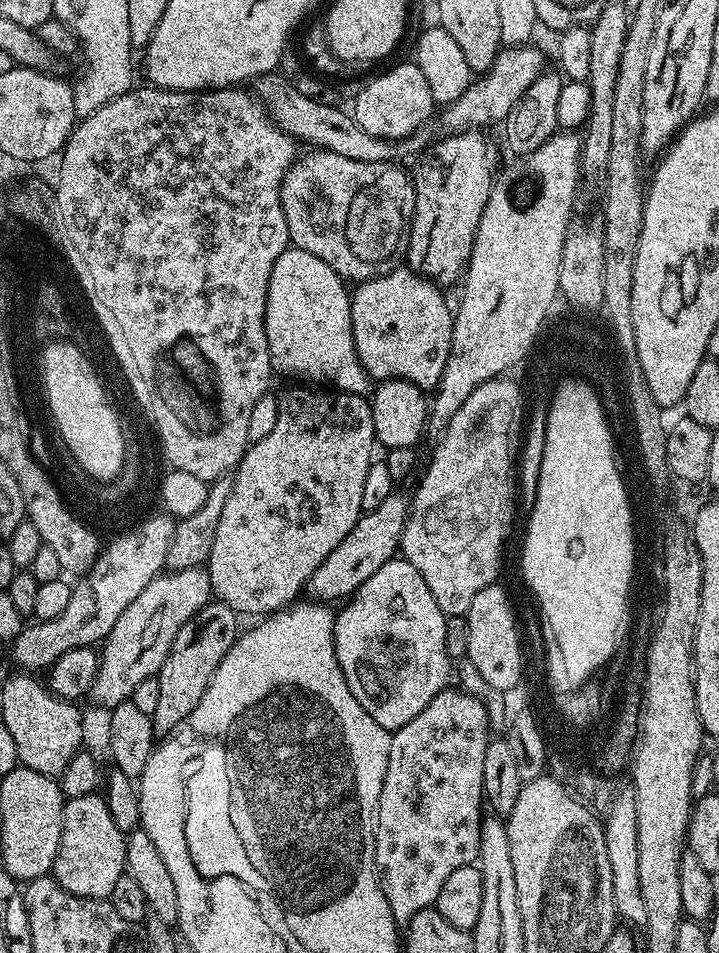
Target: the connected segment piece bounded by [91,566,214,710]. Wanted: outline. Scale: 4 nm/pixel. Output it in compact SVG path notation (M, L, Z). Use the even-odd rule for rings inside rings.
M207 567L165 570L155 576L150 586L122 610L122 618L114 622L114 630L110 630L107 640L103 641L102 669L91 691L97 702L111 710L131 698L138 682L157 675L170 654L174 638L178 638L178 630L182 630L200 608L206 607L213 596Z

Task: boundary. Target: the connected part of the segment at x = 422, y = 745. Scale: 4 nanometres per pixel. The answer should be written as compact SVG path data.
M445 687L406 726L392 732L386 778L382 782L380 806L376 809L376 867L380 887L386 894L390 914L397 925L408 926L419 912L435 905L438 894L450 878L452 852L475 853L480 847L480 800L482 804L482 758L490 739L488 712L480 700Z

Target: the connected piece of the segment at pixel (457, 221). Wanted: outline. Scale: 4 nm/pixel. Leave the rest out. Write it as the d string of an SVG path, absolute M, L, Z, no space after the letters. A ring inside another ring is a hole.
M476 130L447 135L436 153L425 155L420 169L414 172L416 217L412 220L410 244L416 247L420 259L419 275L437 286L461 279L472 256L482 210L492 196L494 172L488 169L488 148L480 136Z

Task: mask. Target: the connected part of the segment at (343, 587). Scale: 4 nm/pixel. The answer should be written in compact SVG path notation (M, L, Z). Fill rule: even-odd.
M394 490L390 498L386 498L386 502L378 506L378 510L363 513L354 530L350 530L350 534L346 534L346 538L342 538L342 542L338 542L338 546L330 550L326 562L322 562L318 570L314 570L310 588L322 595L319 597L328 600L338 596L351 597L362 586L362 582L370 578L370 574L378 574L383 564L397 555L409 511L409 497L404 497L400 490Z

